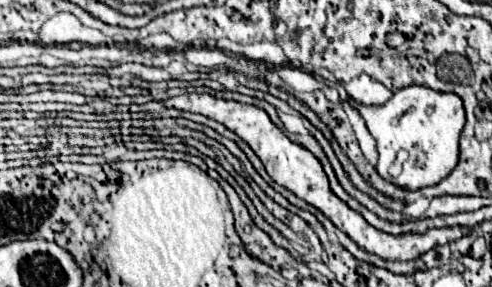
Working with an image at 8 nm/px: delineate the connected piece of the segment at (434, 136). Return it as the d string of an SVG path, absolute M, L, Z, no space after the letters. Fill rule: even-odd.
M408 85L392 95L384 105L362 105L356 109L366 121L368 131L376 139L376 147L380 153L376 171L404 189L422 189L428 185L436 185L442 181L458 163L458 139L466 123L466 111L462 99L454 93L434 91L426 85ZM406 149L410 153L404 169L398 177L388 173L388 167L396 159L396 153Z

